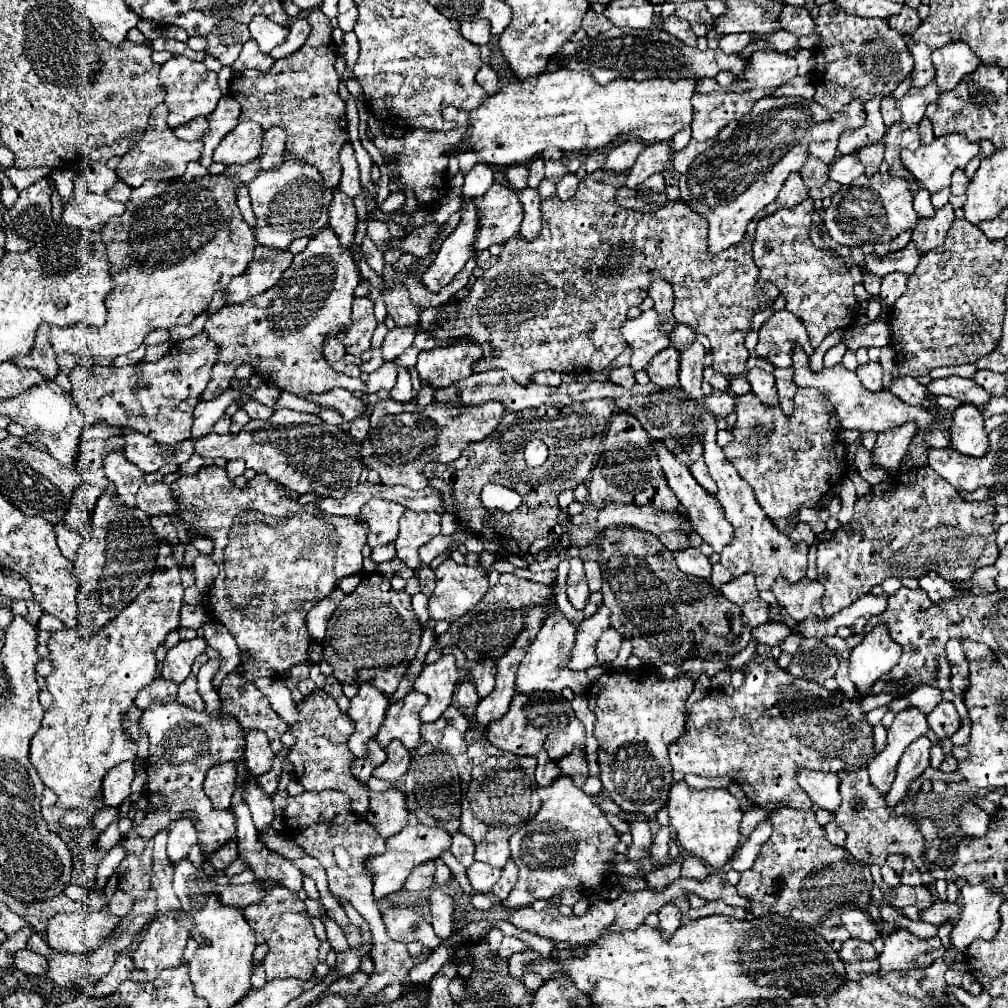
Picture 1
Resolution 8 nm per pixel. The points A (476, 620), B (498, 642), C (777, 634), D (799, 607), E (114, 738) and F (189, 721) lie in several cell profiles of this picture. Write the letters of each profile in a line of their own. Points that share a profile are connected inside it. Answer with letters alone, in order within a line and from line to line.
A B
C
D
E
F

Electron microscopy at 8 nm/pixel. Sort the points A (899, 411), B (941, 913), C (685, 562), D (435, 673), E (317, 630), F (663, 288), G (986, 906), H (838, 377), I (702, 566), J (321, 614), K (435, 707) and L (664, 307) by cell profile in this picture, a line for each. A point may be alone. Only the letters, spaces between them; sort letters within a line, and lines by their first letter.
A H
B
C I
D K
E J
F L
G

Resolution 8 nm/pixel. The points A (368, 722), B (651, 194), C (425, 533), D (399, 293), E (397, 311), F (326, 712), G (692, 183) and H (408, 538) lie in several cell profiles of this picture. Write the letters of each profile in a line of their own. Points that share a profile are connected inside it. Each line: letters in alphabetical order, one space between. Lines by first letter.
A
B
C H
D E
F
G

